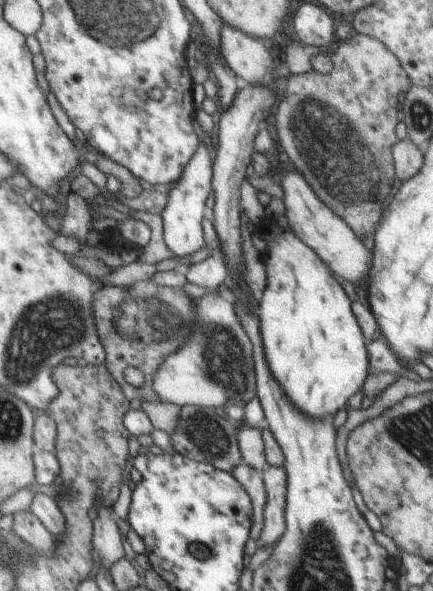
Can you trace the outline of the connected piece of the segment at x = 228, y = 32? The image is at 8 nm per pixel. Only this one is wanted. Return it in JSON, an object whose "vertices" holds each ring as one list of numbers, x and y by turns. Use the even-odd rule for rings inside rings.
{"vertices":[[221,24,220,54,242,84,268,85,279,70,262,40,255,40,230,25]]}

